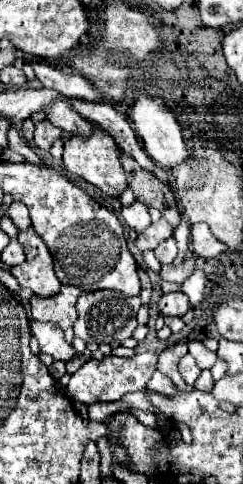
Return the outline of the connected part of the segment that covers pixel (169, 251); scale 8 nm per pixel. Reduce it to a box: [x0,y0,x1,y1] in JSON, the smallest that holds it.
[155,238,177,264]

